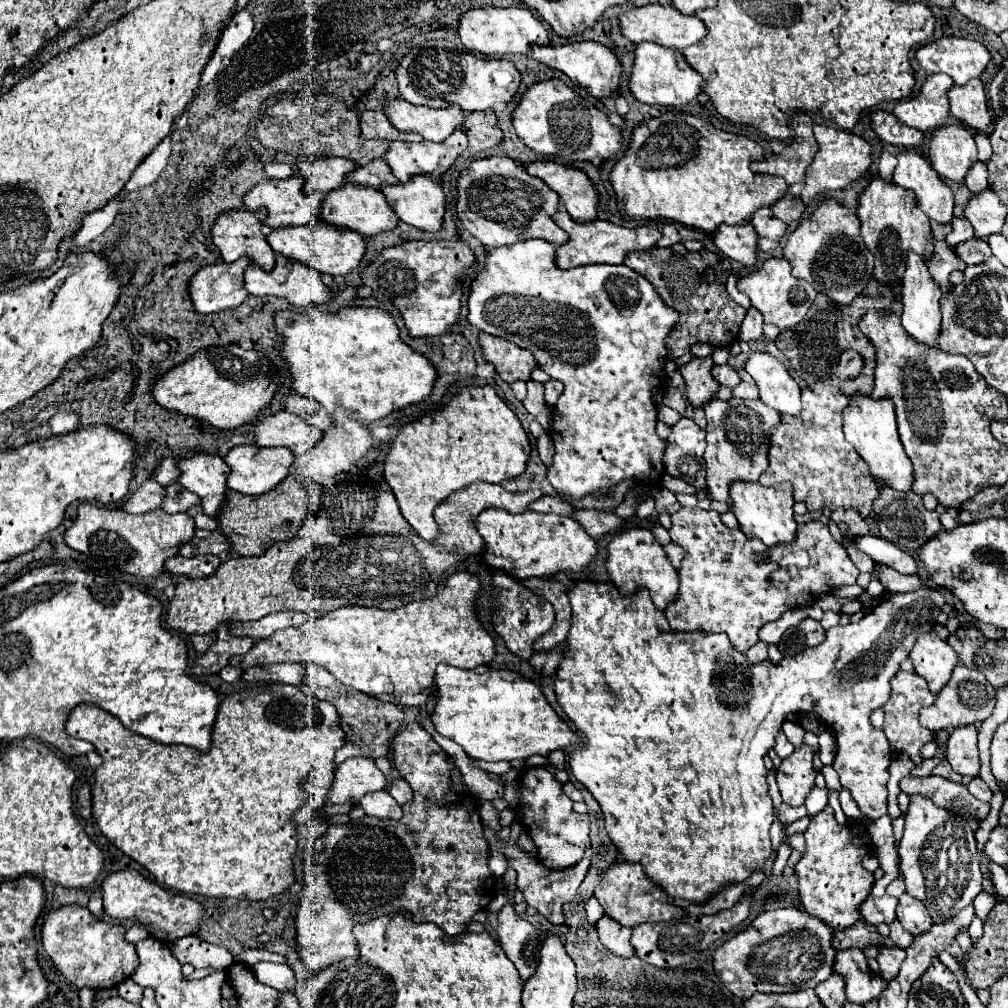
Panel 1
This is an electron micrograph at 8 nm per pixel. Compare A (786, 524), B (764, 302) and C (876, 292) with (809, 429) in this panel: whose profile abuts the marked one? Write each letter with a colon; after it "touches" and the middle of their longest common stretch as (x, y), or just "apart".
A: touches (781, 482)
B: apart
C: touches (816, 382)

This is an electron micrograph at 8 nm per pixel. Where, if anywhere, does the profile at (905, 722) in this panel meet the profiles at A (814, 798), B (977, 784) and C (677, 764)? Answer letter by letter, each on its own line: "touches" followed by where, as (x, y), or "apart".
A: apart
B: apart
C: touches (890, 688)

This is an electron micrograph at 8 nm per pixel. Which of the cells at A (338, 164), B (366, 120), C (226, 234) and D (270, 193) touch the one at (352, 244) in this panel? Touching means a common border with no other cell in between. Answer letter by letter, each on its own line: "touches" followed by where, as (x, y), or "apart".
A: apart
B: apart
C: touches (270, 245)
D: touches (297, 226)

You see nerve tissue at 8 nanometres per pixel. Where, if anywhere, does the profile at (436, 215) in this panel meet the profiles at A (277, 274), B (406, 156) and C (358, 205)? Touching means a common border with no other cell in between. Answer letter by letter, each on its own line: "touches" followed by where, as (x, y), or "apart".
A: apart
B: touches (421, 174)
C: touches (390, 204)

